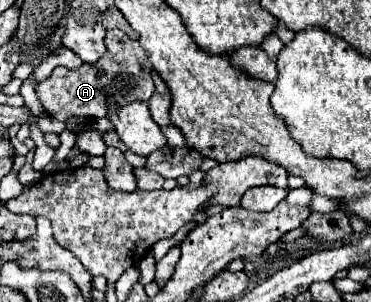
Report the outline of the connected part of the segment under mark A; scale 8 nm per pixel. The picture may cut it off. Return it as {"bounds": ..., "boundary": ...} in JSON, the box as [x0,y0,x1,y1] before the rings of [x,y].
{"bounds":[37,30,155,122],"boundary":[[[109,30],[105,34],[105,46],[107,54],[99,58],[99,62],[91,66],[83,64],[77,70],[57,66],[47,80],[37,84],[39,102],[51,118],[67,122],[75,116],[85,122],[91,122],[95,118],[107,116],[107,110],[111,106],[123,106],[123,102],[131,102],[131,98],[149,102],[151,94],[155,92],[155,84],[151,78],[153,66],[151,62],[147,62],[147,54],[139,46],[139,40],[127,38],[127,34],[123,34],[121,30]]]}

